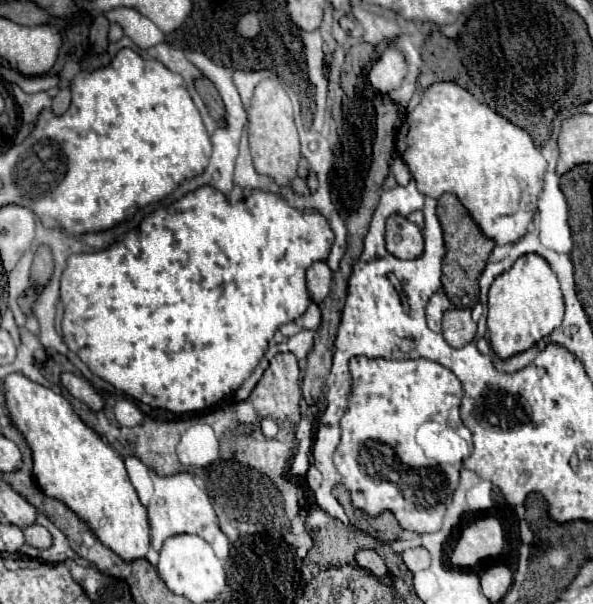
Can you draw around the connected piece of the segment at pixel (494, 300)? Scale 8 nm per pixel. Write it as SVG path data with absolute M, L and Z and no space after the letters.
M536 253L522 255L516 263L496 277L488 293L490 345L498 357L506 359L534 347L542 337L562 323L564 299L558 277L550 263Z

